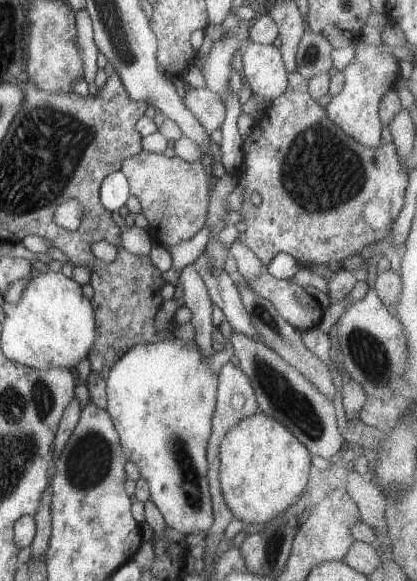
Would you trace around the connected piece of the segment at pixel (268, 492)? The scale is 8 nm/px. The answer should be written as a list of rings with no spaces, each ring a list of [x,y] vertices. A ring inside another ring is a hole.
[[[262,412],[236,422],[224,434],[218,444],[218,485],[221,494],[234,518],[244,524],[266,523],[293,505],[305,490],[305,486],[316,480],[310,464],[310,452],[279,421]]]

